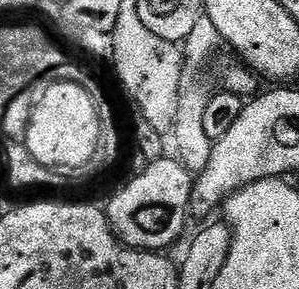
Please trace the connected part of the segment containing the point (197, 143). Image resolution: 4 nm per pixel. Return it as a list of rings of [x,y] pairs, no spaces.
[[[205,16],[196,20],[196,28],[192,28],[192,32],[188,32],[184,43],[185,73],[182,76],[182,91],[178,93],[178,111],[174,117],[174,129],[172,131],[174,146],[178,149],[176,158],[183,170],[191,172],[203,170],[208,164],[208,156],[212,145],[210,138],[204,136],[204,128],[202,127],[208,90],[205,90],[190,74],[200,73],[217,56],[218,49],[223,49],[223,46],[220,32],[216,32],[216,24],[212,24],[212,20]]]

